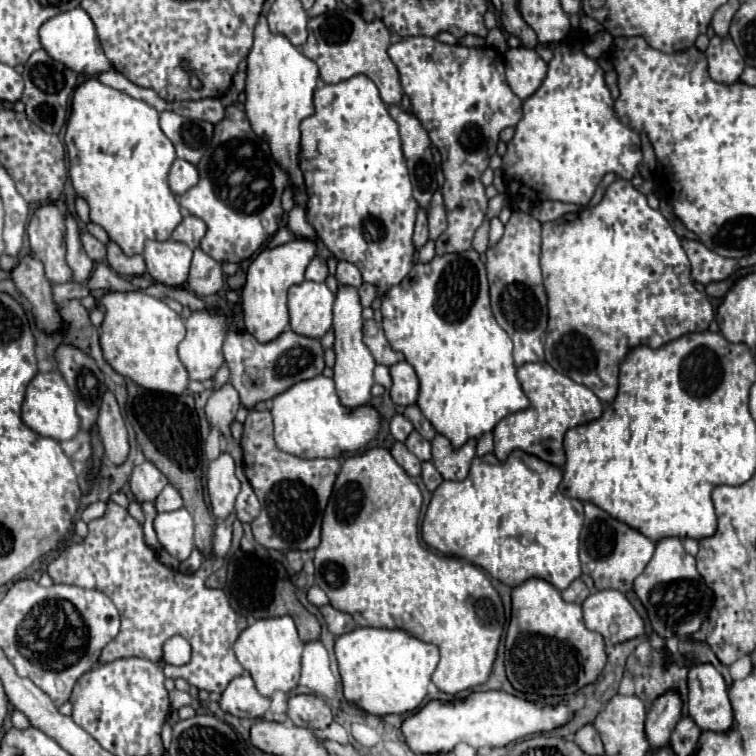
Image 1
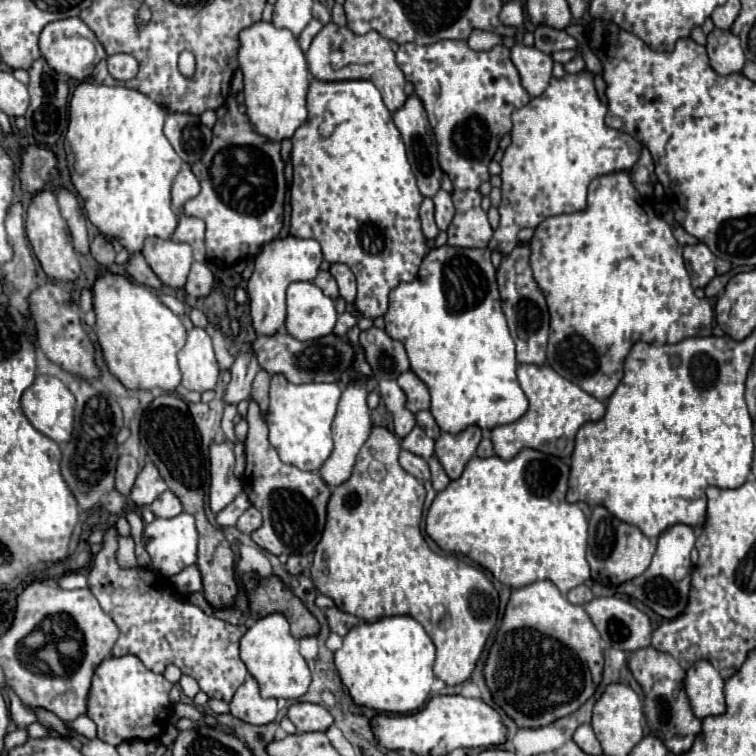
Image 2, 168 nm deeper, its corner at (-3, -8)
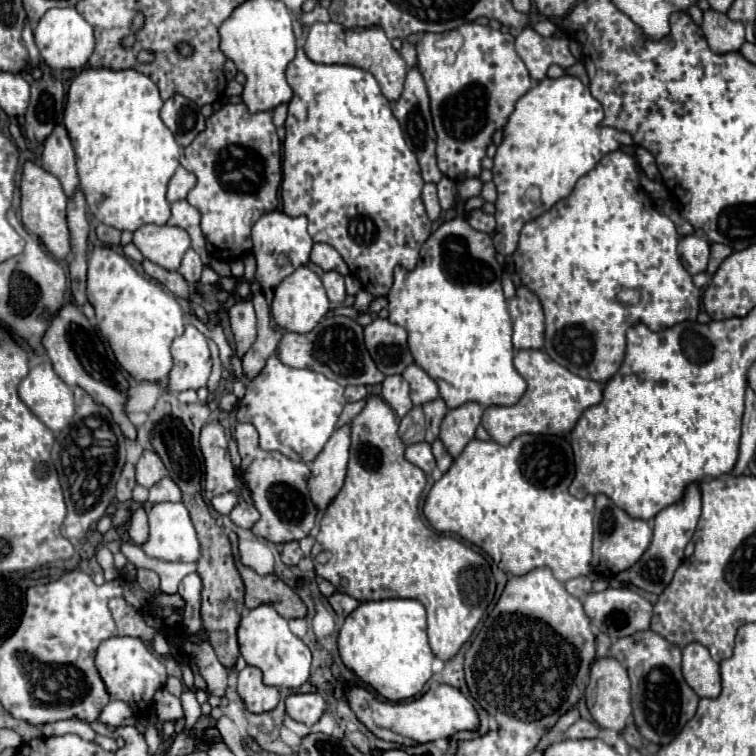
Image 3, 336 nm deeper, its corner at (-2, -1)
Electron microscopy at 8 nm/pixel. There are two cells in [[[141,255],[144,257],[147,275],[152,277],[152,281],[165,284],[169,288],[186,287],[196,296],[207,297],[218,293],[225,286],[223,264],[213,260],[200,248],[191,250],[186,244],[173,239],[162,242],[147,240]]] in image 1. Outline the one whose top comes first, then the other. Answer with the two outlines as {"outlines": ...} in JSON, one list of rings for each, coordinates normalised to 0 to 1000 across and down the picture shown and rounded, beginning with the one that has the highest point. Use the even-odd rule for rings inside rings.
{"outlines":[[[[229,316],[220,319],[194,317],[192,320],[190,340],[194,364],[201,366],[201,372],[218,376],[224,381],[246,380],[250,356],[254,348],[255,331],[241,320],[233,320]]],[[[258,328],[246,381],[263,393],[288,388],[299,374],[294,351],[265,328]]]]}

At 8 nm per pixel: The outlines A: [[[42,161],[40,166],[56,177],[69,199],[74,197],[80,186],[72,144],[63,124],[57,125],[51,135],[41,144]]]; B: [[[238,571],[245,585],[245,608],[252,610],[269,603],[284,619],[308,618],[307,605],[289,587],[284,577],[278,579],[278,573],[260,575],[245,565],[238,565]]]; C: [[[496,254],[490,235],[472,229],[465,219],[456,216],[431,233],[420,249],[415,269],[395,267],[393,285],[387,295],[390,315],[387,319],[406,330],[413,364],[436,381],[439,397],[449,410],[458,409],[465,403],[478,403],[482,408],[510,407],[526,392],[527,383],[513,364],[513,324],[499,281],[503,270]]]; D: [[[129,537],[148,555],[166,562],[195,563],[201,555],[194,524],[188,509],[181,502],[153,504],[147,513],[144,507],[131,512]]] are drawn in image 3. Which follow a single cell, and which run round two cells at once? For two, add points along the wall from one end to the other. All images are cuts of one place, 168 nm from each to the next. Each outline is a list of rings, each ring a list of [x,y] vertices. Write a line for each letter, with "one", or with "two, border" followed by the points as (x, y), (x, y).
A: one
B: one
C: one
D: two, border (147, 513), (148, 535), (139, 543)

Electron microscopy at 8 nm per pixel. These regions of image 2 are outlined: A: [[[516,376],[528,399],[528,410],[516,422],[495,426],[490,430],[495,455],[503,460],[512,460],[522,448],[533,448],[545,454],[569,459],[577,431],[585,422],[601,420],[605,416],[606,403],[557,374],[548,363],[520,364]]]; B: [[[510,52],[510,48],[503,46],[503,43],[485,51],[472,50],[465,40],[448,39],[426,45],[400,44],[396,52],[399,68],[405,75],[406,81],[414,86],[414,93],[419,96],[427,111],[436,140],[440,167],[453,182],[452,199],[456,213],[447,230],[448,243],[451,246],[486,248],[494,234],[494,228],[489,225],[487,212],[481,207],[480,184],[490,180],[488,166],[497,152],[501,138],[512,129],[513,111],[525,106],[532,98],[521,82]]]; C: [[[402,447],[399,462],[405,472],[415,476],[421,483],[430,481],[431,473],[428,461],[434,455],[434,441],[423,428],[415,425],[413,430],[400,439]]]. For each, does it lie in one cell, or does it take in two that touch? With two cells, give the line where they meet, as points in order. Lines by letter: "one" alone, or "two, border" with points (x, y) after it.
A: one
B: one
C: two, border (402, 449), (416, 453), (427, 461)

